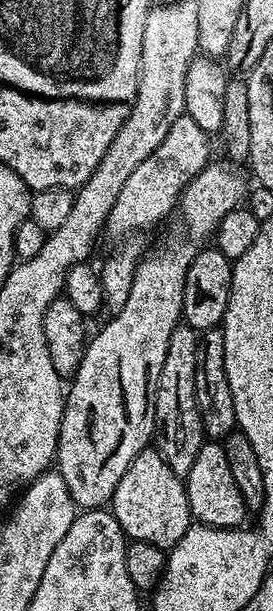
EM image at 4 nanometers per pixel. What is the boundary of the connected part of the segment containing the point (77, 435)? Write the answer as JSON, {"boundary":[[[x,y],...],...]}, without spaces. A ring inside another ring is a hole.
{"boundary":[[[216,162],[210,163],[181,192],[175,209],[177,229],[170,234],[169,241],[162,248],[155,249],[150,256],[148,253],[138,264],[135,278],[131,282],[131,294],[127,294],[123,310],[112,313],[108,317],[109,321],[94,336],[92,333],[77,372],[71,377],[59,430],[55,471],[62,476],[78,509],[105,508],[113,499],[115,486],[119,486],[119,478],[127,474],[127,466],[131,466],[131,462],[135,462],[137,455],[150,447],[154,439],[155,394],[158,390],[159,370],[163,370],[163,358],[167,358],[167,342],[183,320],[181,311],[187,270],[195,254],[206,247],[208,240],[205,239],[208,236],[210,239],[216,233],[219,222],[223,222],[223,214],[242,207],[247,196],[247,183],[245,184],[244,174],[240,172],[241,168],[227,167],[229,168]]]}

